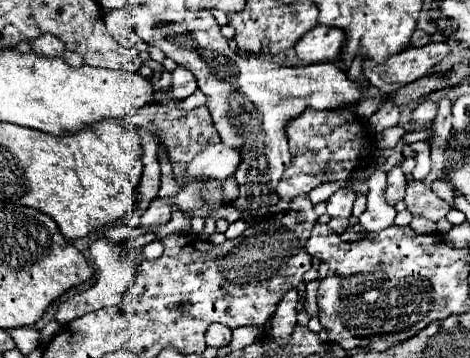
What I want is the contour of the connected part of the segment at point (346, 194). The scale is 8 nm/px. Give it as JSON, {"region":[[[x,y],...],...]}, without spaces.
{"region":[[[340,188],[328,200],[328,214],[332,218],[336,218],[336,216],[342,216],[342,218],[352,216],[352,204],[354,204],[354,200],[356,200],[356,192],[354,190]]]}

